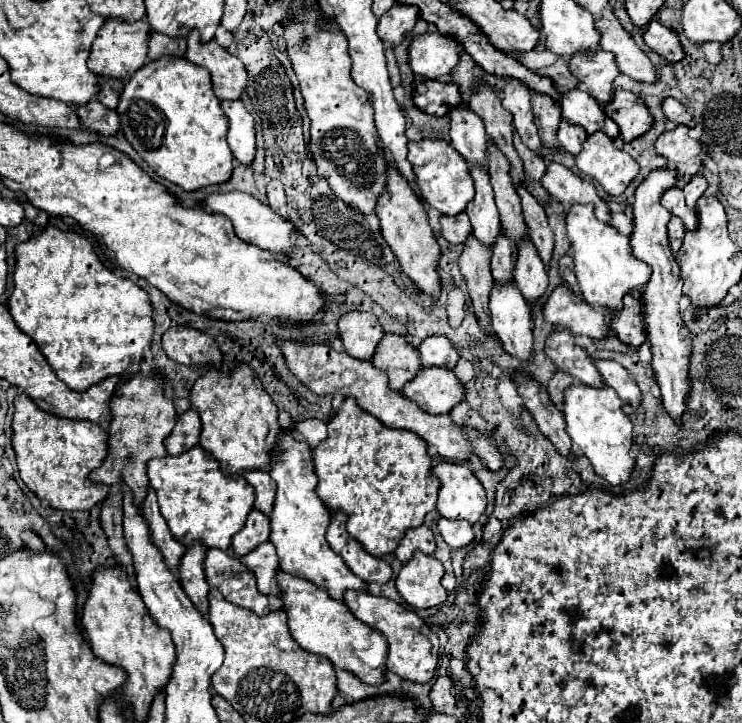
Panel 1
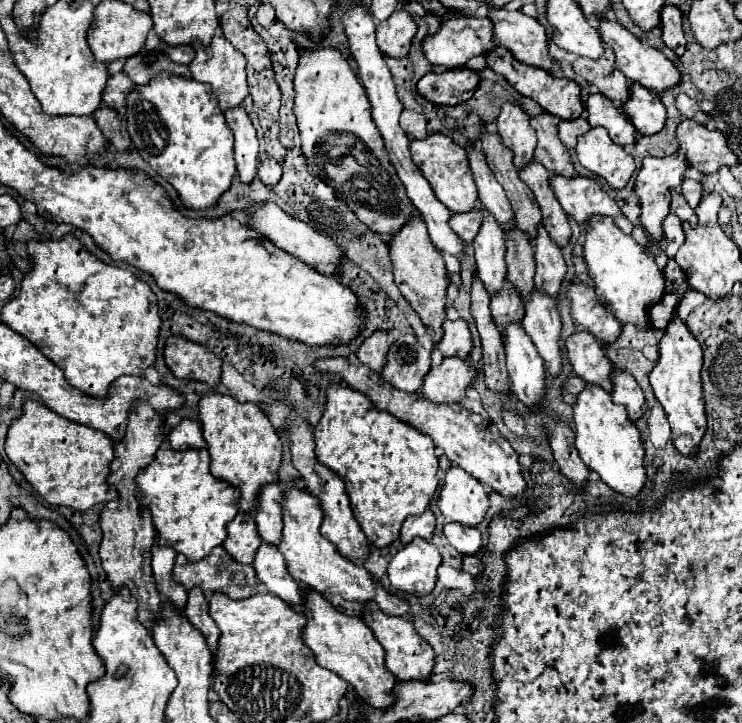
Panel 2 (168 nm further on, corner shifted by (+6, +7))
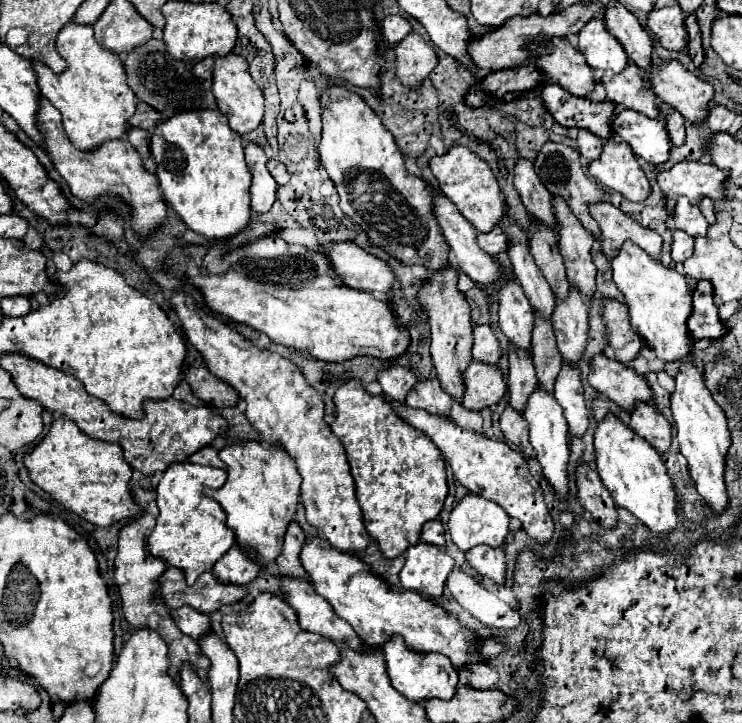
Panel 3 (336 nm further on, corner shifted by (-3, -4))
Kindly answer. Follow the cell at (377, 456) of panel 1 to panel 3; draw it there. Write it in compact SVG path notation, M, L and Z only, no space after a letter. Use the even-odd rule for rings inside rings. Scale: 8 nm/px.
M358 378L346 382L336 390L334 404L336 404L336 422L330 428L346 448L346 456L356 482L356 498L362 508L364 526L368 534L380 544L382 554L386 558L396 558L406 548L420 542L424 522L434 520L444 506L448 484L442 452L436 448L436 444L432 444L432 440L428 440L428 436L424 436L424 432L412 428L406 420L396 416L396 412L392 412L392 404L388 404L386 398L368 394Z

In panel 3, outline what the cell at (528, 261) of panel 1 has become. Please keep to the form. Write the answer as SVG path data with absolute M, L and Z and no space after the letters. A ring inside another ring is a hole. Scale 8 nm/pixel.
M562 364L554 386L554 398L560 402L564 410L564 418L568 424L568 434L578 438L588 430L588 408L584 400L584 390L580 382L580 372L568 364Z

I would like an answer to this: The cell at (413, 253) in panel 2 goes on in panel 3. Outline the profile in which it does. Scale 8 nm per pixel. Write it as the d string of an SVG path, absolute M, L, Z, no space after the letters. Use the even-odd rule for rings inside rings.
M446 268L442 272L430 272L430 282L422 286L418 298L432 330L430 354L436 374L440 378L440 386L460 404L460 398L464 396L464 372L472 362L472 322L470 322L470 306L464 294L458 292L456 282L458 274L454 272L454 268Z

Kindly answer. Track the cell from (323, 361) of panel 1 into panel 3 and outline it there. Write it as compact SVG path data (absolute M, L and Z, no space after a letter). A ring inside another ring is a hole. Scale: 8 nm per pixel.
M422 410L410 412L410 424L418 430L422 430L442 452L442 456L452 466L454 478L472 494L488 498L504 508L510 518L516 518L522 526L522 530L534 538L540 544L546 544L554 536L554 522L552 516L544 504L544 494L538 484L538 480L530 474L528 464L524 456L516 450L512 450L504 442L490 440L474 430L460 428L452 420L444 416L432 416ZM414 414L414 418L412 418ZM418 416L418 418L416 418Z

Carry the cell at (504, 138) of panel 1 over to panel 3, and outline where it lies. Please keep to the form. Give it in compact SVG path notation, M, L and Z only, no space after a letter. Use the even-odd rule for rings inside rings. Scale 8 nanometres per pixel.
M534 224L532 236L530 236L530 252L536 260L536 266L542 270L544 278L548 280L554 296L558 300L564 300L570 290L570 282L566 278L566 268L562 264L562 256L558 252L556 236L550 228L538 228Z

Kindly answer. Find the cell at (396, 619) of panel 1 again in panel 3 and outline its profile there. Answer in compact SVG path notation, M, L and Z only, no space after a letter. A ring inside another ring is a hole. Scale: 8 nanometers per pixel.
M392 636L392 640L382 646L382 650L384 650L386 668L388 668L392 686L408 700L412 700L412 702L424 702L430 698L450 700L454 696L456 686L458 686L458 672L446 656L412 652L404 646L404 640L400 640L400 636Z

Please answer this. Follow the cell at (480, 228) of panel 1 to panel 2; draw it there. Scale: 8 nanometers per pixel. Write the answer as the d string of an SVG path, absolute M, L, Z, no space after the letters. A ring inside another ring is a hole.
M479 209L483 213L483 229L479 229L473 249L475 249L475 263L477 263L477 275L485 283L489 293L495 293L507 273L505 267L505 239L503 229L491 221L491 213L487 209Z

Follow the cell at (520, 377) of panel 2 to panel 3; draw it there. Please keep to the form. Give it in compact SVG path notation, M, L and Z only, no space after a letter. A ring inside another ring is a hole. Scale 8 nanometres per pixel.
M536 388L534 394L528 400L528 406L524 410L524 418L528 422L530 428L530 444L536 450L536 460L542 466L542 476L544 480L554 488L554 494L560 502L568 502L568 474L566 474L566 466L568 466L568 426L566 420L562 416L562 408L556 402L554 396L550 396L548 392L544 392L542 388Z

